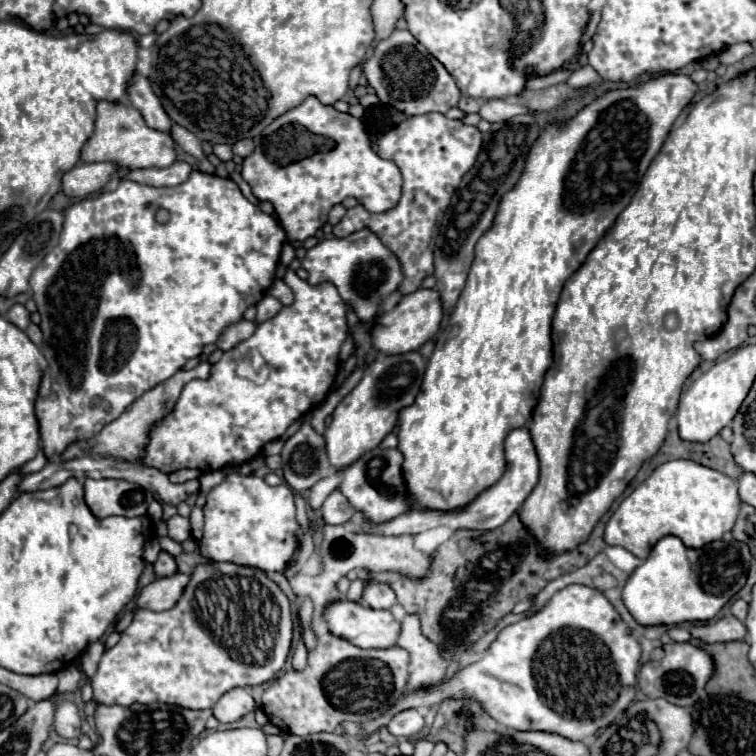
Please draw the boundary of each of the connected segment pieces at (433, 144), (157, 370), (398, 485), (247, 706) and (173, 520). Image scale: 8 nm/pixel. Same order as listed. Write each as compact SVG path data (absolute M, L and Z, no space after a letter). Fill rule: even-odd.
M431 112L421 116L411 116L397 128L381 136L377 154L399 166L403 176L403 194L391 210L381 214L371 214L365 206L357 204L333 226L333 234L343 238L365 226L369 226L387 248L391 248L405 272L405 280L399 288L401 294L409 294L421 288L423 280L433 274L433 254L429 254L429 242L437 216L447 210L453 192L457 190L461 178L471 170L477 154L481 150L481 132L475 126L465 126L461 120L449 120L443 114Z
M193 170L189 180L173 188L153 188L131 180L121 180L119 188L113 192L101 192L93 198L85 198L81 202L71 204L65 210L65 222L63 222L59 244L43 258L41 266L37 266L37 270L31 274L31 280L29 280L33 290L33 300L37 304L37 312L41 314L41 324L39 324L43 332L41 352L49 362L49 368L47 368L49 372L43 374L39 398L35 402L45 458L53 460L55 456L61 456L65 448L75 440L93 440L109 422L119 418L123 410L131 402L135 402L143 392L165 382L169 376L181 370L189 358L195 358L201 354L203 346L217 342L217 338L221 336L221 330L225 330L229 322L237 322L237 318L243 318L243 312L249 306L255 306L265 298L267 288L275 280L275 270L279 264L283 244L285 244L283 226L273 216L263 214L259 206L251 204L231 178L219 178L215 174L205 174L199 170ZM161 208L171 214L167 224L157 224L155 220L155 214ZM125 244L131 246L135 256L125 256Z
M393 450L383 452L383 458L387 460L387 464L381 470L379 478L369 478L367 462L361 458L361 462L353 462L353 466L349 466L349 470L343 472L343 482L339 486L339 490L351 502L351 506L361 510L371 522L385 522L385 520L391 520L391 518L399 516L401 512L409 510L409 504L405 500L405 486L403 486L401 470L399 470L399 466L393 468Z
M233 688L227 694L223 694L219 702L213 706L213 716L219 722L235 722L241 716L249 714L251 710L255 710L255 702L251 694L243 688Z
M179 514L171 516L167 520L167 528L169 528L169 536L177 542L183 542L187 538L191 538L191 524L189 524L189 518L183 518Z

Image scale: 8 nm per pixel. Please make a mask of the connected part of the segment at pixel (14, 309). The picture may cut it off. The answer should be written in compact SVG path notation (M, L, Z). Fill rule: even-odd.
M15 304L15 306L11 306L11 310L7 312L7 320L13 322L17 328L25 330L25 328L29 326L29 312L27 312L27 308L25 308L23 304Z

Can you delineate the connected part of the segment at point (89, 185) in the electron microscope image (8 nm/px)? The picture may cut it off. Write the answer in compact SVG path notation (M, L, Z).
M97 162L97 164L79 164L63 176L63 192L71 198L85 198L105 188L111 176L117 172L117 164L113 162Z

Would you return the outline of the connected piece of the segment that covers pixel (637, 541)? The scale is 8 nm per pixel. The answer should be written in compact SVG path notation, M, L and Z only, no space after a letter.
M691 460L665 462L657 466L653 474L659 476L649 476L649 480L635 488L609 518L603 536L609 546L623 546L637 558L647 558L651 546L663 536L677 536L685 546L701 548L721 540L725 532L731 532L741 506L737 482L733 478Z

